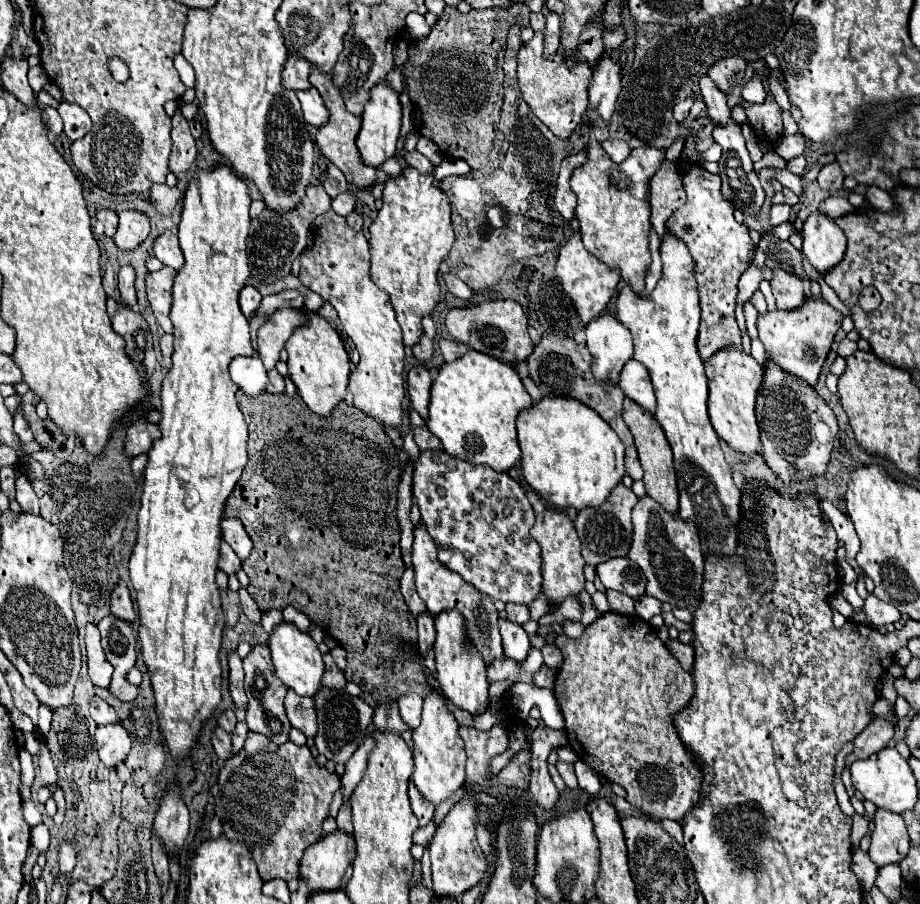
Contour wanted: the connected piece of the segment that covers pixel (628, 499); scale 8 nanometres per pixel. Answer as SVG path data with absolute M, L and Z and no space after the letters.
M618 484L610 496L606 498L606 502L598 508L586 508L582 512L578 512L574 528L580 536L582 542L582 556L588 564L598 566L604 560L616 558L616 556L626 556L630 550L630 540L632 540L632 522L630 522L630 512L634 508L634 504L638 502L638 496L626 488L624 484Z

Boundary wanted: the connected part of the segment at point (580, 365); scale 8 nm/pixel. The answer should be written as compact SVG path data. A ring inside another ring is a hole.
M546 334L542 336L540 344L534 348L534 352L530 354L530 358L526 360L528 366L528 374L534 380L534 384L540 388L540 392L544 396L568 396L568 398L576 398L580 402L584 402L586 406L594 408L610 426L612 430L616 430L616 434L620 436L620 440L626 446L626 474L632 480L640 480L642 478L642 466L640 460L636 456L636 446L632 440L632 434L628 430L628 426L622 420L622 400L624 400L624 392L618 386L610 386L610 384L598 384L592 378L590 372L590 356L585 344L578 344L568 336L554 336L554 334Z

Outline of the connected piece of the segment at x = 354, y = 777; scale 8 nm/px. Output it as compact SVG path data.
M368 736L366 742L354 752L354 756L344 764L346 770L342 774L342 804L348 802L352 790L360 782L360 778L362 778L362 774L366 770L366 756L368 756L368 752L372 748L374 748L374 740L372 740L372 736Z

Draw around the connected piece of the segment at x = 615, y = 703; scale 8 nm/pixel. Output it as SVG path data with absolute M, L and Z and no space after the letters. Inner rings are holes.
M606 612L602 614L600 618L596 618L590 626L586 626L584 634L578 638L578 640L570 640L568 636L560 634L556 636L554 644L560 648L562 656L564 656L564 662L556 674L556 688L554 688L554 694L556 694L556 700L558 700L558 706L564 714L564 724L566 724L566 736L568 736L568 742L570 742L570 748L578 754L578 758L582 762L586 762L596 774L608 778L610 782L616 782L620 784L624 790L626 790L626 800L632 804L632 806L638 806L646 816L652 816L654 820L664 820L664 818L670 818L670 820L682 820L686 812L690 812L694 808L694 804L698 804L700 800L700 786L702 786L702 768L700 764L696 762L694 756L690 756L690 752L684 748L682 740L678 738L676 734L676 728L672 724L672 716L680 710L680 708L686 708L686 704L690 702L690 698L694 696L694 680L692 680L692 674L686 672L680 662L668 652L668 648L662 644L662 640L658 638L658 632L648 624L644 622L642 618L638 616L620 616L616 612Z

